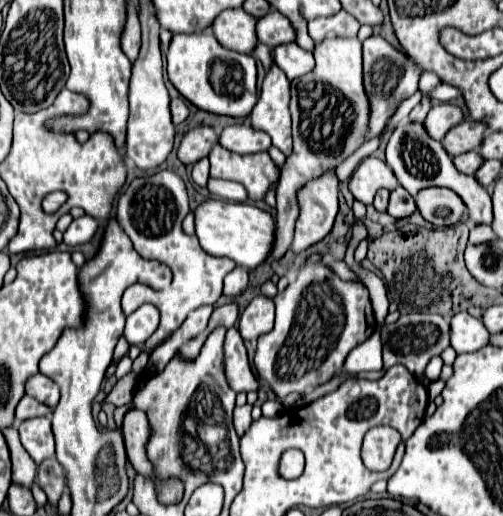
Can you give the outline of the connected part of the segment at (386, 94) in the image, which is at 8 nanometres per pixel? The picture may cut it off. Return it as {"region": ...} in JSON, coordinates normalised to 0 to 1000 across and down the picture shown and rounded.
{"region":[[[740,68],[720,83],[720,114],[724,114],[724,138],[720,138],[724,176],[728,176],[728,188],[732,188],[732,200],[736,200],[736,234],[732,234],[728,266],[744,269],[744,266],[763,258],[767,238],[783,223],[787,207],[803,192],[823,184],[823,176],[831,169],[831,145],[835,145],[839,134],[831,126],[823,126],[823,118],[815,110],[787,99],[755,68]]]}

